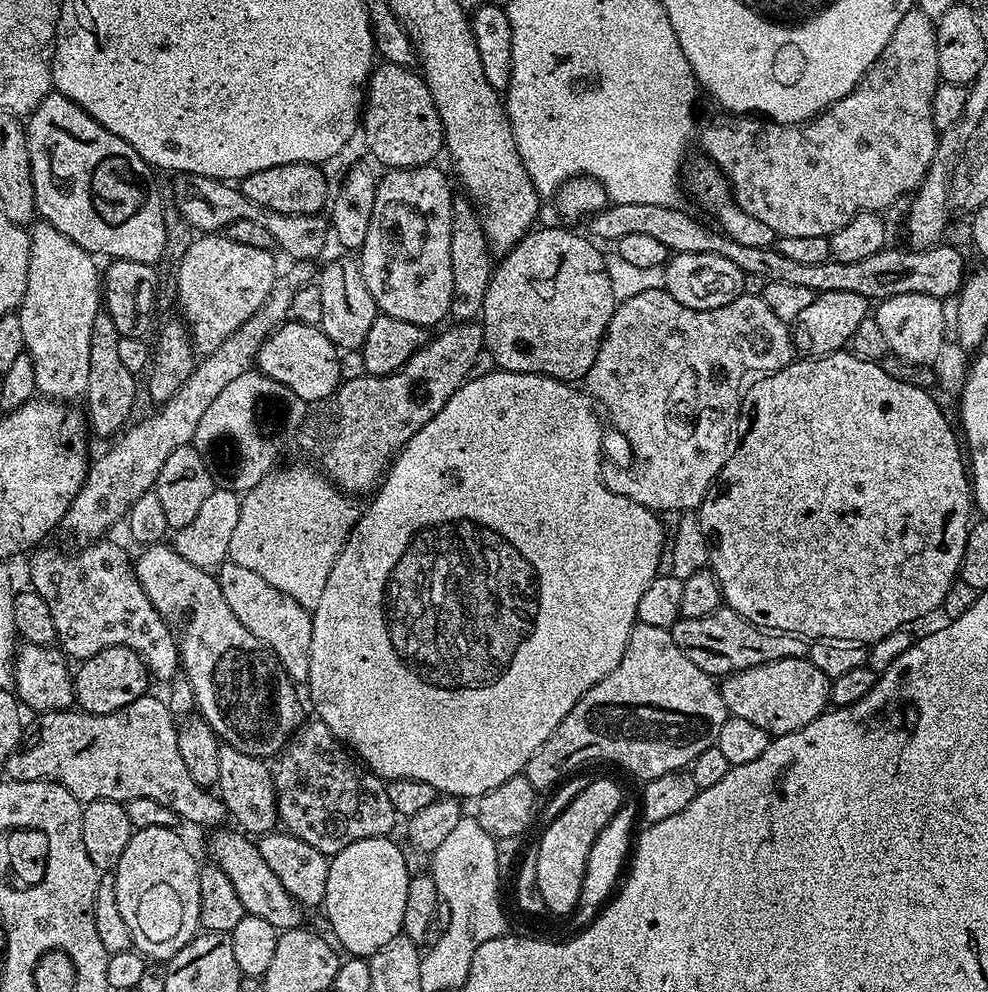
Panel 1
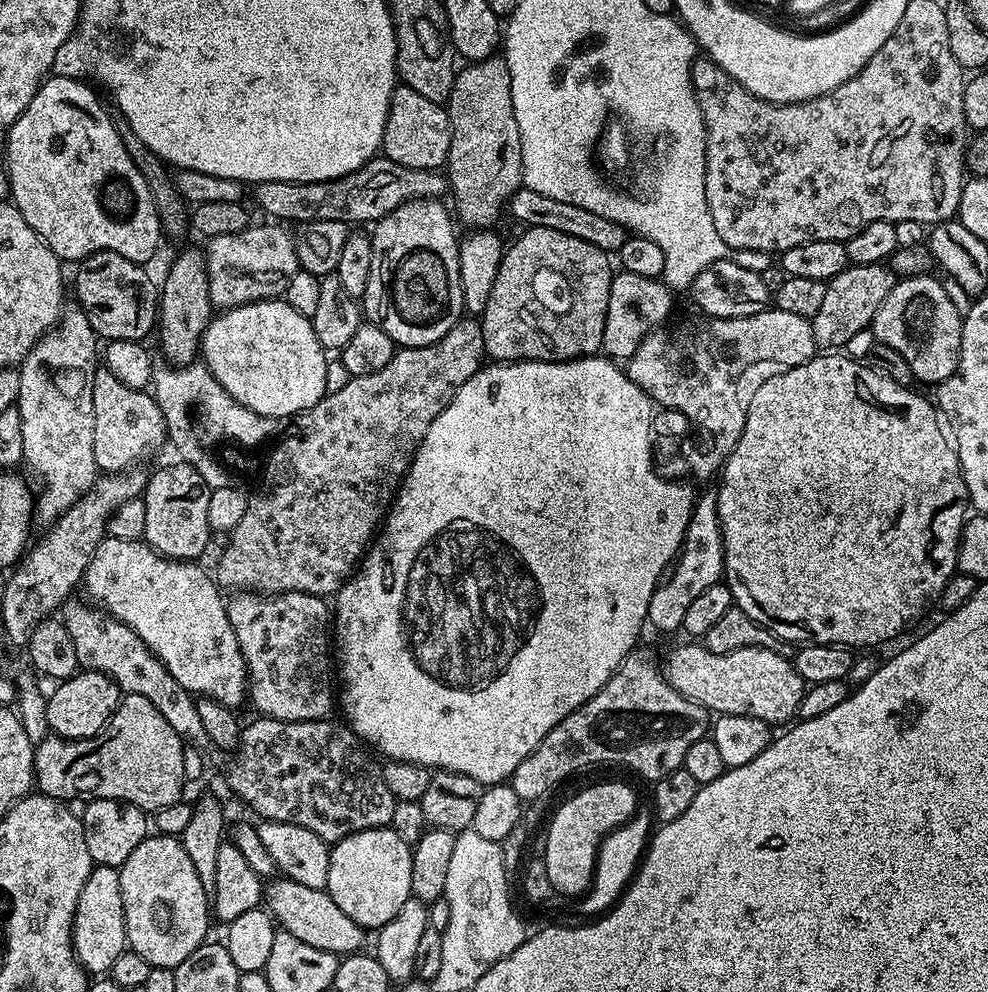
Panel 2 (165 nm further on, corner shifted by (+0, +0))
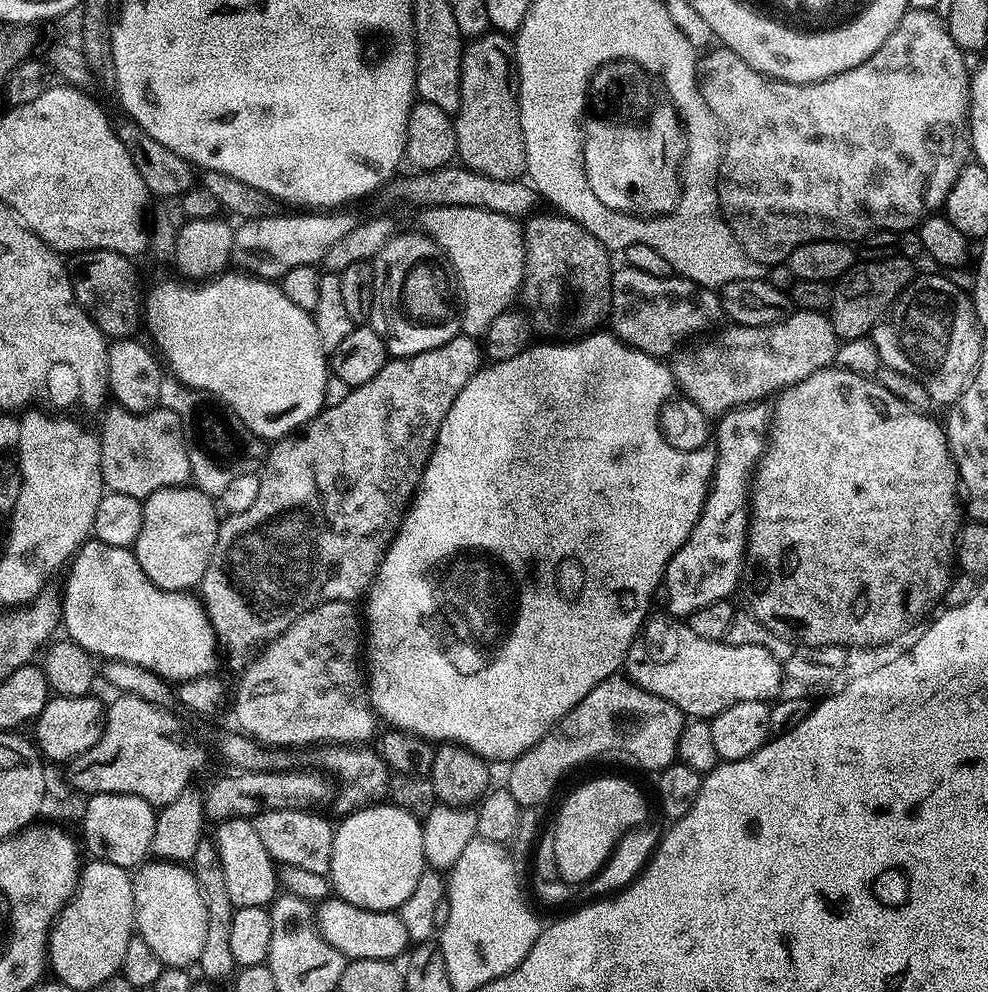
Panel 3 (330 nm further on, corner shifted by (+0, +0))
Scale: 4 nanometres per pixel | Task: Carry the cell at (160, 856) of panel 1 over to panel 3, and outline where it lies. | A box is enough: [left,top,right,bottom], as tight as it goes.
[132,862,206,969]

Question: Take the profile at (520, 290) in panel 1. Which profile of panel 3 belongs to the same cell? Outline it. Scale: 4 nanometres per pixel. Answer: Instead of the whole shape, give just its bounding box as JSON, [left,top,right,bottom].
[522,214,614,328]

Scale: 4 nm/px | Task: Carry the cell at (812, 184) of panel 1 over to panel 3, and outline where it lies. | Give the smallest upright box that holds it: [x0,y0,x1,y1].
[696,8,970,266]

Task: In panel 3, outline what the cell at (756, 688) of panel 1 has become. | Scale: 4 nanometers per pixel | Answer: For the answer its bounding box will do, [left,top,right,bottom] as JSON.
[623,615,784,718]

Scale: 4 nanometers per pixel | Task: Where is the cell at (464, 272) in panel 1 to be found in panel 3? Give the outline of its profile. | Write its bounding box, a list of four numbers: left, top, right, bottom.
[454,30,526,179]

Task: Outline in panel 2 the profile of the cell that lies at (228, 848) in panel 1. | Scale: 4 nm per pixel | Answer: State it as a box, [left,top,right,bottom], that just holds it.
[266,878,365,954]

